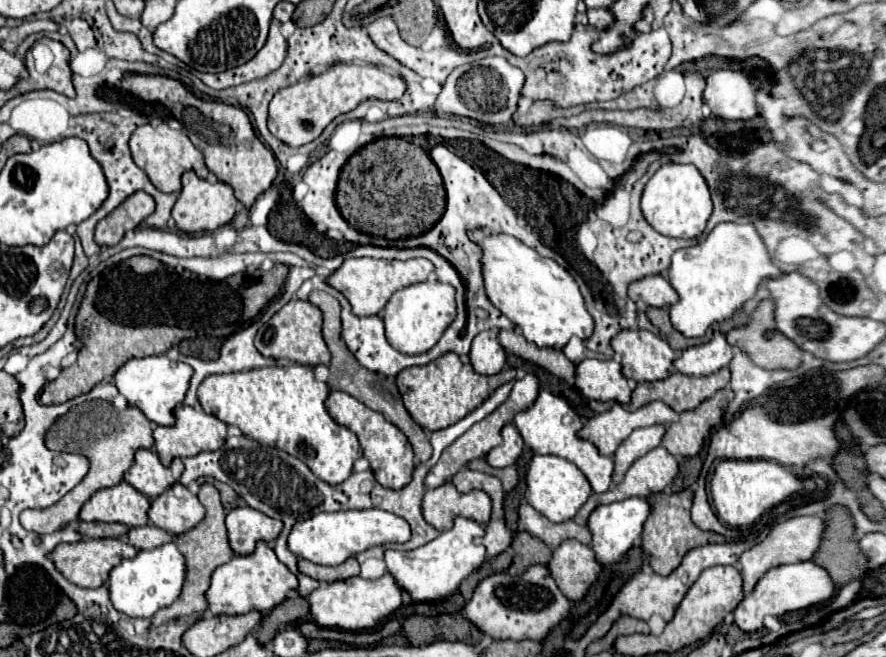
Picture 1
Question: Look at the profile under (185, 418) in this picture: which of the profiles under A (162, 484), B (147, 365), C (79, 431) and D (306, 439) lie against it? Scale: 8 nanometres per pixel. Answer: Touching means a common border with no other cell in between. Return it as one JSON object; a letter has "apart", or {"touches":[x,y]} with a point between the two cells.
{"A":{"touches":[162,461]},"B":{"touches":[173,415]},"C":{"touches":[153,437]},"D":{"touches":[215,417]}}

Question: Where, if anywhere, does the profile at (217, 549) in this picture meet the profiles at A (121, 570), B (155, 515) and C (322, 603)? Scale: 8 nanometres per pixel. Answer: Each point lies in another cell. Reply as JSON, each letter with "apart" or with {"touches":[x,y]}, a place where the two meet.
{"A":{"touches":[183,584]},"B":{"touches":[199,522]},"C":"apart"}

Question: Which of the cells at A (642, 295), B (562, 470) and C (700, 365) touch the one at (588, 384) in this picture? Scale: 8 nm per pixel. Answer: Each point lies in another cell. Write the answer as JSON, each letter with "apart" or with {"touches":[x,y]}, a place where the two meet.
{"A":"apart","B":"apart","C":"apart"}

